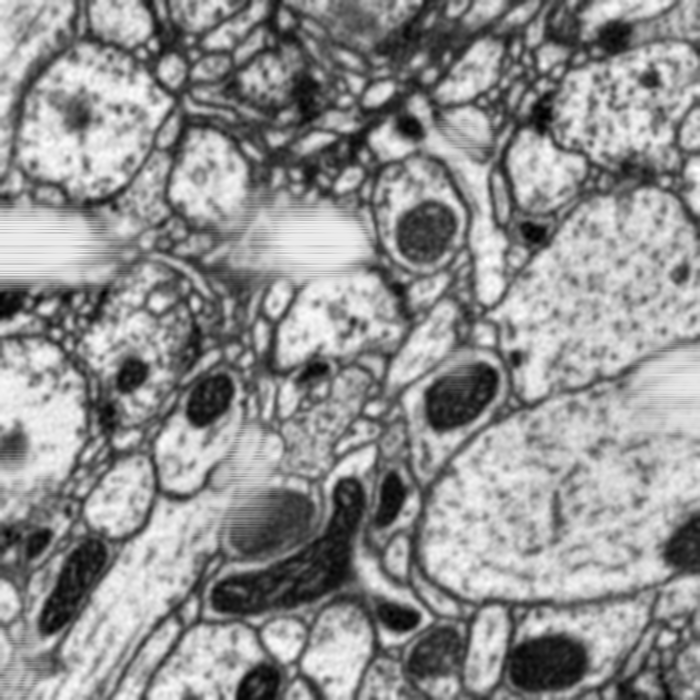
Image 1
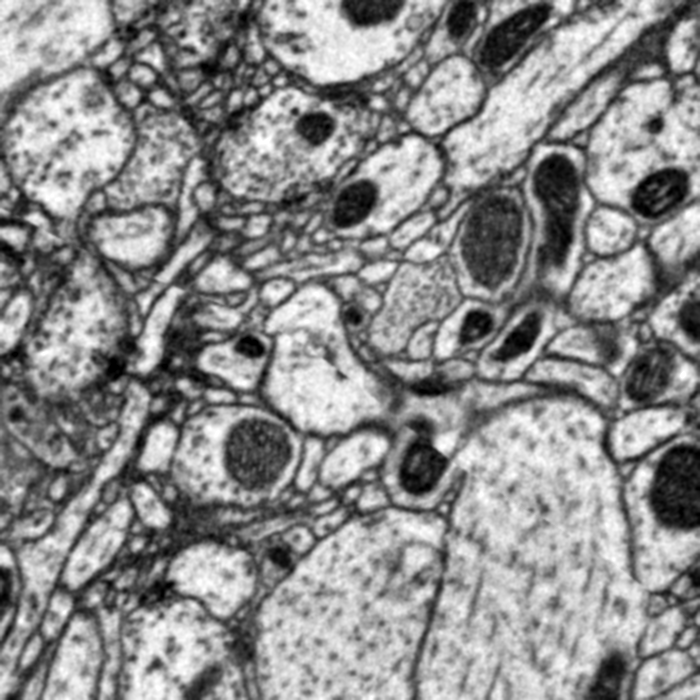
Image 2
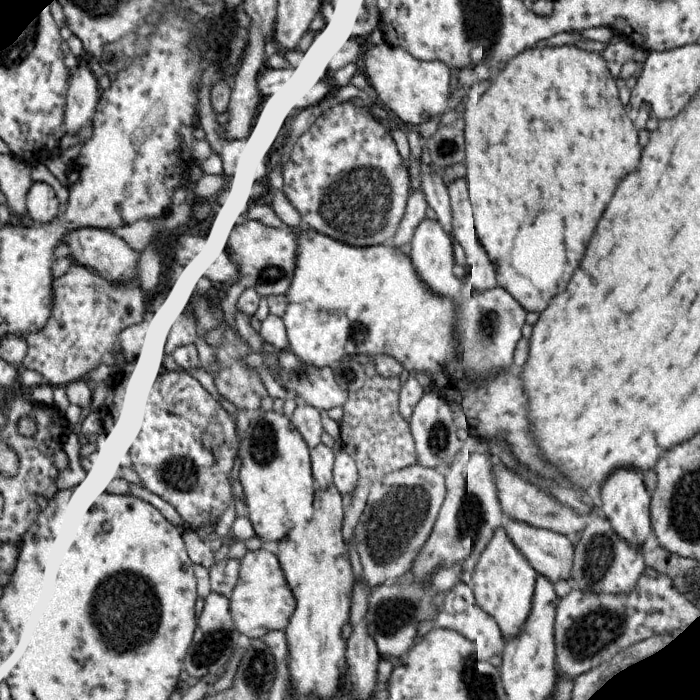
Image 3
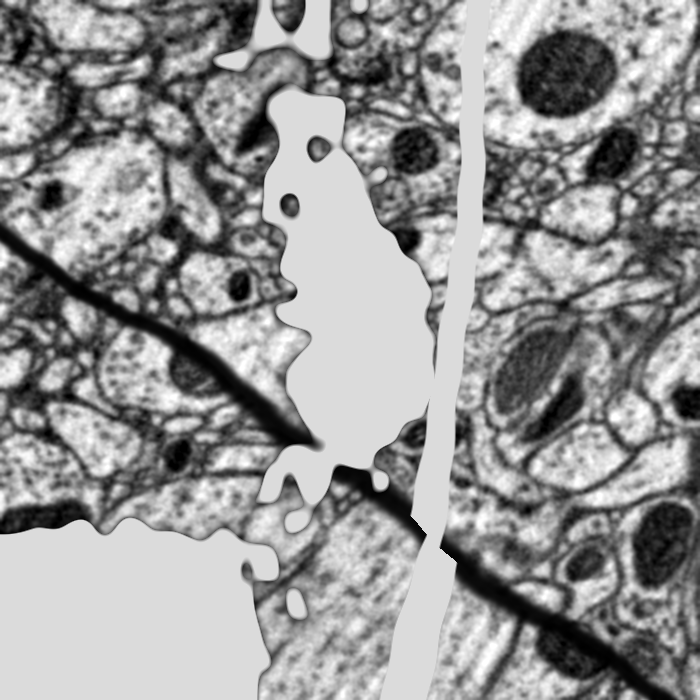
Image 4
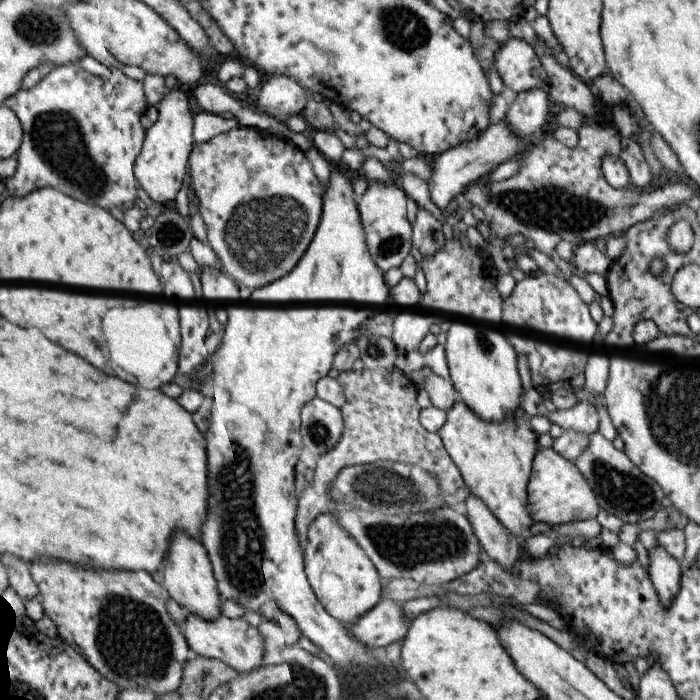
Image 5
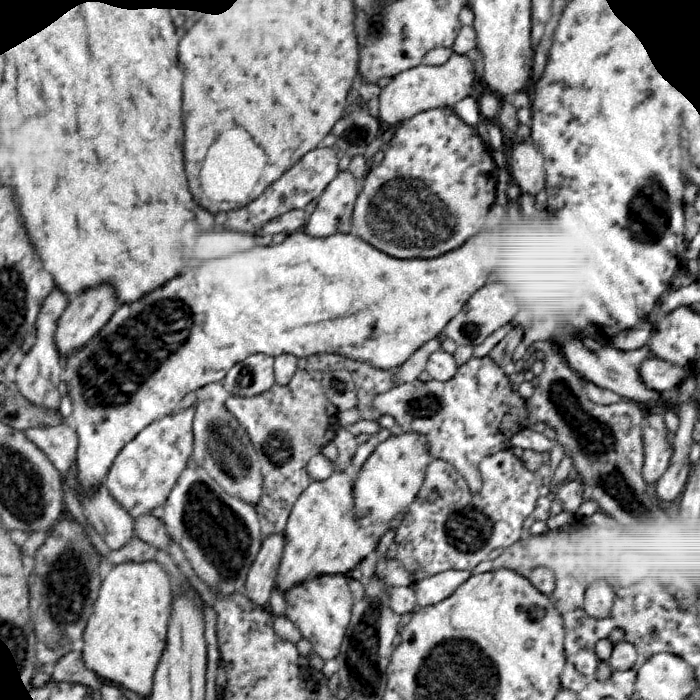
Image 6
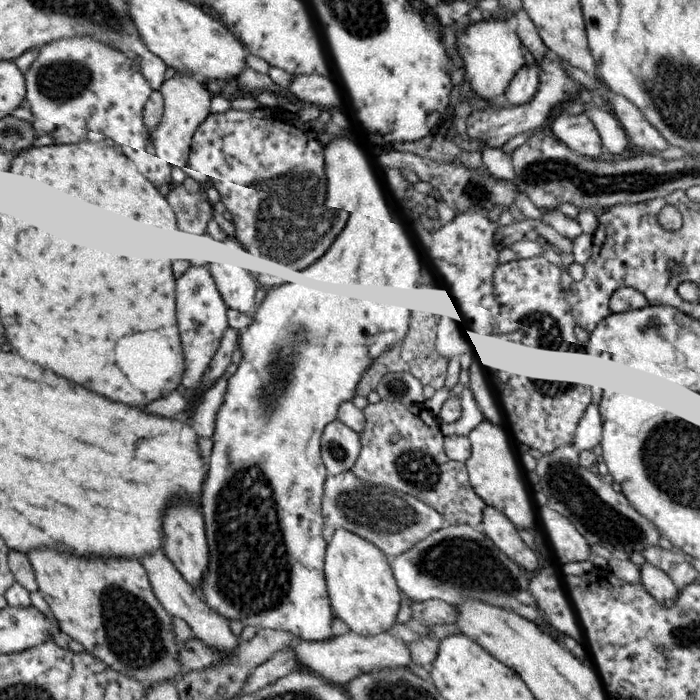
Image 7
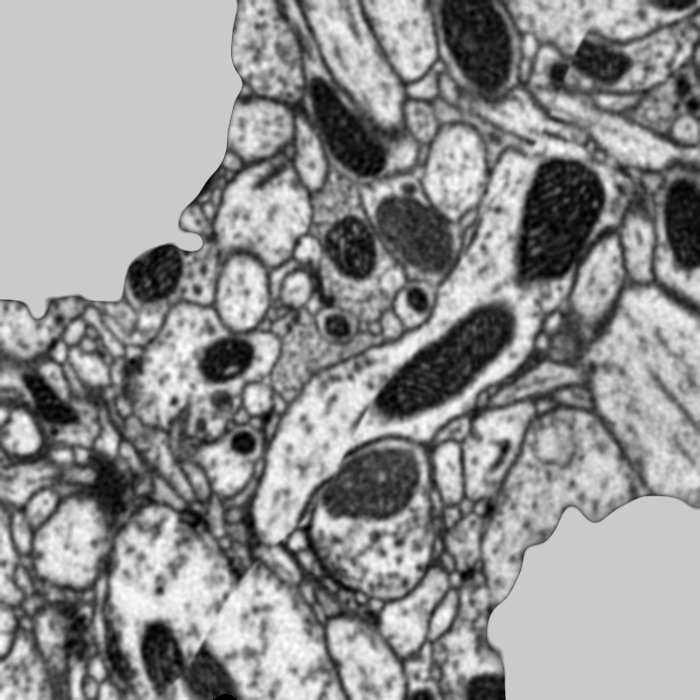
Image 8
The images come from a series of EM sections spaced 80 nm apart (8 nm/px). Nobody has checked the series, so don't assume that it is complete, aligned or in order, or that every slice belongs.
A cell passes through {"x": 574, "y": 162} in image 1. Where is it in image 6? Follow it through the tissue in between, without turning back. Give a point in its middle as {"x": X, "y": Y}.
{"x": 418, "y": 88}

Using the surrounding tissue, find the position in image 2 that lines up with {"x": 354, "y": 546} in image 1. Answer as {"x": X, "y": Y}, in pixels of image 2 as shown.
{"x": 535, "y": 312}

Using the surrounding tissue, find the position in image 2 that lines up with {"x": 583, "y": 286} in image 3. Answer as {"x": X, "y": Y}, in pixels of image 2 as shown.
{"x": 460, "y": 570}

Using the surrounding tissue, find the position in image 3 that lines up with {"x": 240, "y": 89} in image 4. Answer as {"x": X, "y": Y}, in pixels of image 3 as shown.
{"x": 59, "y": 313}

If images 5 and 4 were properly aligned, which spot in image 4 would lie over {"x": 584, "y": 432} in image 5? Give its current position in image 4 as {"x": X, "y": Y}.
{"x": 541, "y": 177}

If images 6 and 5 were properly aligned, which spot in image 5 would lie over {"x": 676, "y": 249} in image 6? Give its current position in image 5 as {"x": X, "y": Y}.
{"x": 439, "y": 18}

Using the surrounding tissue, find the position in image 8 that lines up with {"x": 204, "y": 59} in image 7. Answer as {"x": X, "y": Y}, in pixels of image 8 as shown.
{"x": 368, "y": 652}

